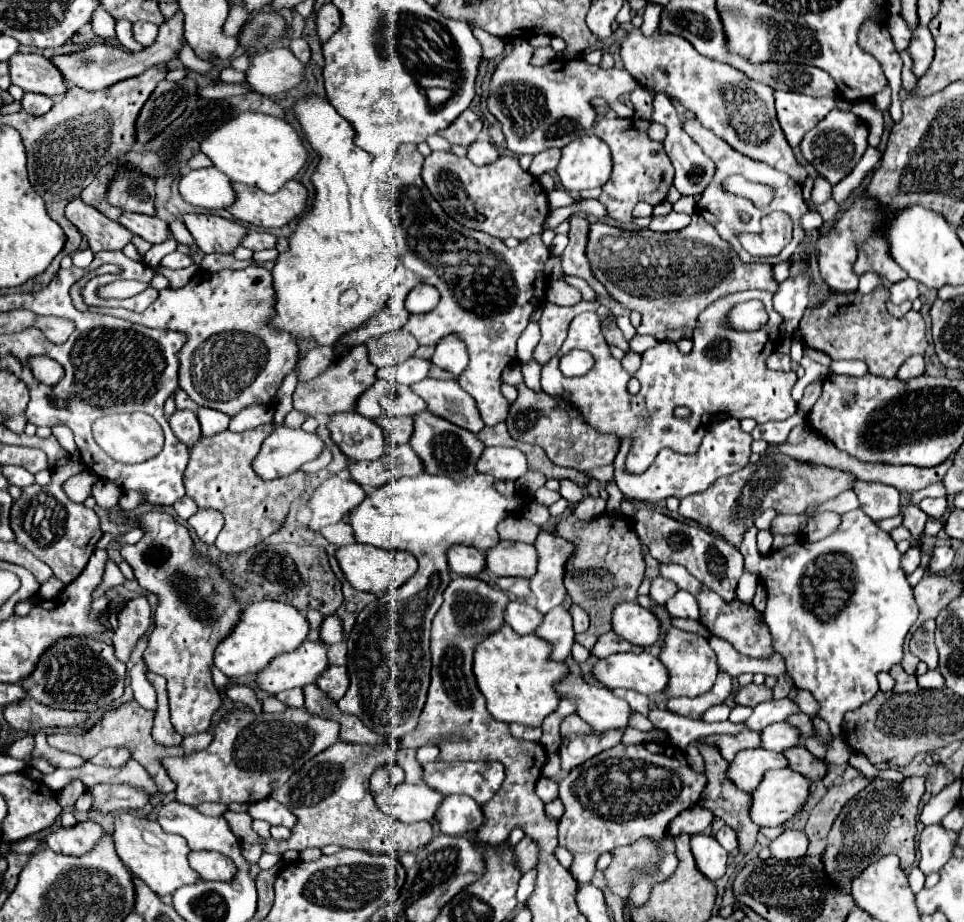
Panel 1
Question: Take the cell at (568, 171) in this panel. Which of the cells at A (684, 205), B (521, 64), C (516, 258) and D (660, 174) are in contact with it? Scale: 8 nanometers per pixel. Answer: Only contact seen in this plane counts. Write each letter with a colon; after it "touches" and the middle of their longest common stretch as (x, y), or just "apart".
A: apart
B: touches (576, 138)
C: apart
D: touches (610, 155)

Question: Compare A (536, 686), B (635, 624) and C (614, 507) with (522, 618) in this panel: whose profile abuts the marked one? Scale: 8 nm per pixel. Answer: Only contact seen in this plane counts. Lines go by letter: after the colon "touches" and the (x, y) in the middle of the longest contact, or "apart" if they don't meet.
A: touches (516, 632)
B: apart
C: apart

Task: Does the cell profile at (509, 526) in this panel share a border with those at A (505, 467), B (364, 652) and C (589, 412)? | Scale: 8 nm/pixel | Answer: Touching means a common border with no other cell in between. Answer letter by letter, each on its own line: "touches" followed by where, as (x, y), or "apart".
A: apart
B: touches (501, 521)
C: apart

